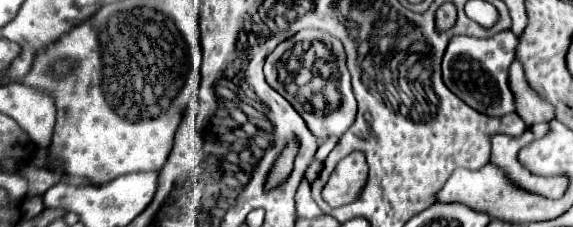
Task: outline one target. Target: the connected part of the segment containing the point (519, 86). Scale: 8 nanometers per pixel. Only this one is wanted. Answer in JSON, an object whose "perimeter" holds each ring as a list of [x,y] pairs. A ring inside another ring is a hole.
{"perimeter":[[[514,61],[510,69],[512,69],[510,71],[510,85],[512,85],[512,91],[516,95],[518,115],[522,117],[522,121],[528,127],[532,127],[536,123],[544,123],[544,121],[556,119],[556,109],[552,109],[552,105],[548,105],[548,101],[544,101],[544,97],[540,97],[530,87],[530,83],[526,81],[522,63]]]}

